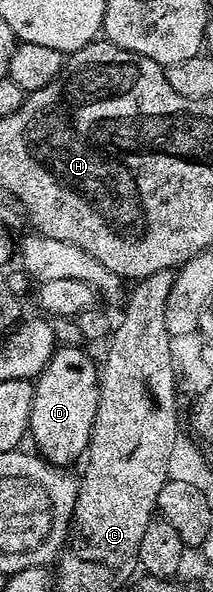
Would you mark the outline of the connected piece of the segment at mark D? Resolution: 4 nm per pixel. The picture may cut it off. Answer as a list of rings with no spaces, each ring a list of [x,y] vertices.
[[[60,345],[51,359],[47,361],[47,367],[34,379],[35,395],[33,396],[33,408],[31,409],[31,425],[29,427],[30,441],[35,441],[34,449],[42,457],[46,458],[53,466],[70,467],[70,462],[75,462],[87,453],[87,445],[91,442],[93,432],[93,420],[97,416],[97,404],[99,403],[99,371],[100,367],[83,351],[82,345]]]

